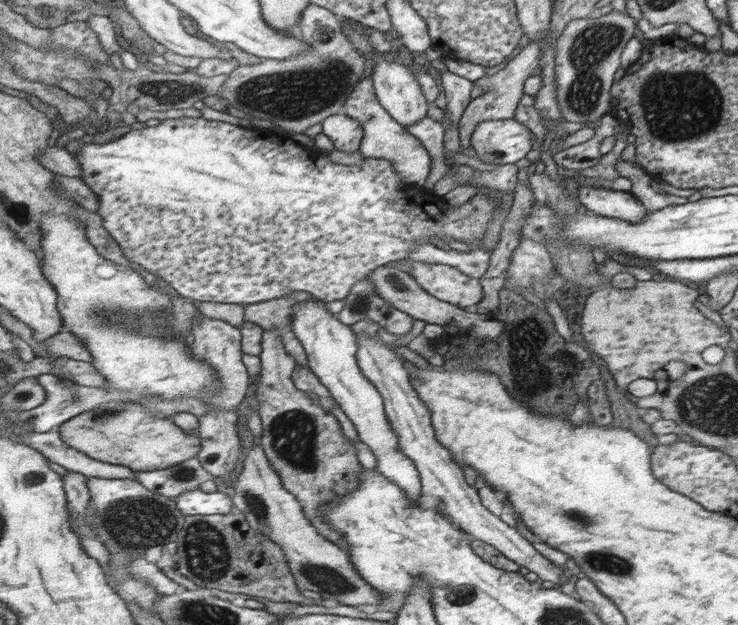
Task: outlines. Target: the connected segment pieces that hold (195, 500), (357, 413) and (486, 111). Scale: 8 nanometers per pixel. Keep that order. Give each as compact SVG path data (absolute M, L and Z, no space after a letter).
M198 488L174 499L176 508L185 516L223 515L234 510L233 500L220 491L206 493Z
M306 300L294 308L290 330L298 338L307 354L309 368L328 388L332 399L353 422L358 436L364 444L377 456L377 466L383 475L403 488L410 500L420 500L421 477L413 460L398 448L398 439L391 429L389 418L386 417L384 397L380 390L364 375L364 370L357 360L358 340L351 325L343 323L337 315L328 311L325 304Z
M530 41L525 48L515 55L504 70L500 70L499 73L496 72L493 76L485 75L473 82L476 86L486 88L489 94L485 93L471 100L459 118L459 143L462 148L471 150L471 132L474 132L479 122L486 119L513 119L514 110L516 110L524 93L525 81L529 76L536 74L538 65L540 65L541 54L543 54L541 48L543 48L542 41Z

